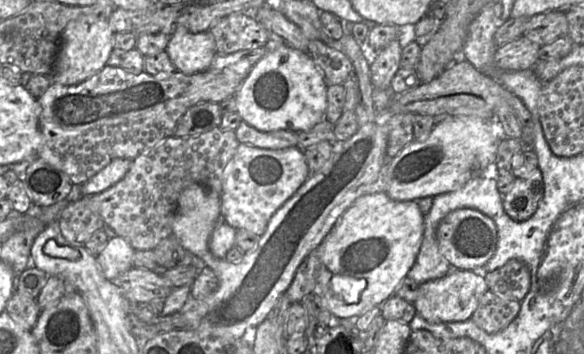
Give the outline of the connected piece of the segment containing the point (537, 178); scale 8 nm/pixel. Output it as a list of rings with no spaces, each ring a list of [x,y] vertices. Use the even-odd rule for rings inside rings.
[[[539,167],[526,179],[516,178],[511,189],[503,195],[506,214],[517,222],[532,217],[544,195],[544,181]]]

